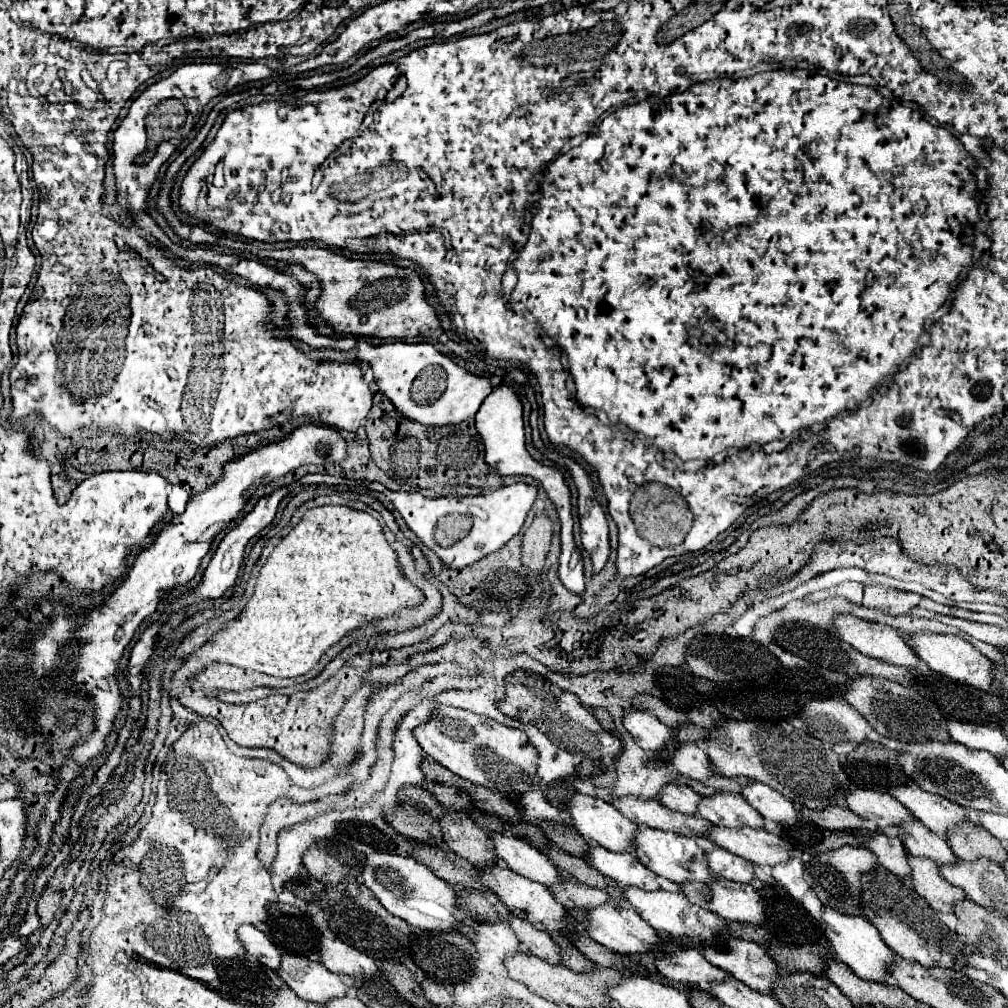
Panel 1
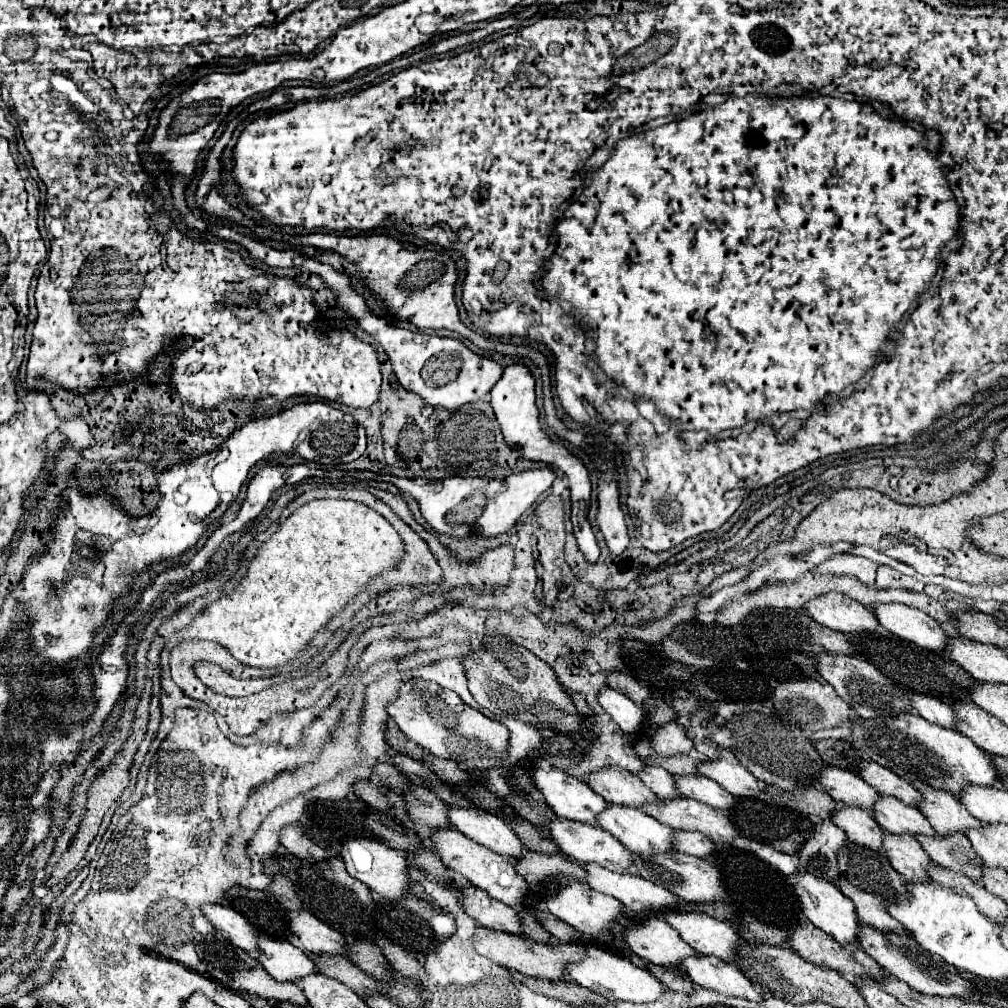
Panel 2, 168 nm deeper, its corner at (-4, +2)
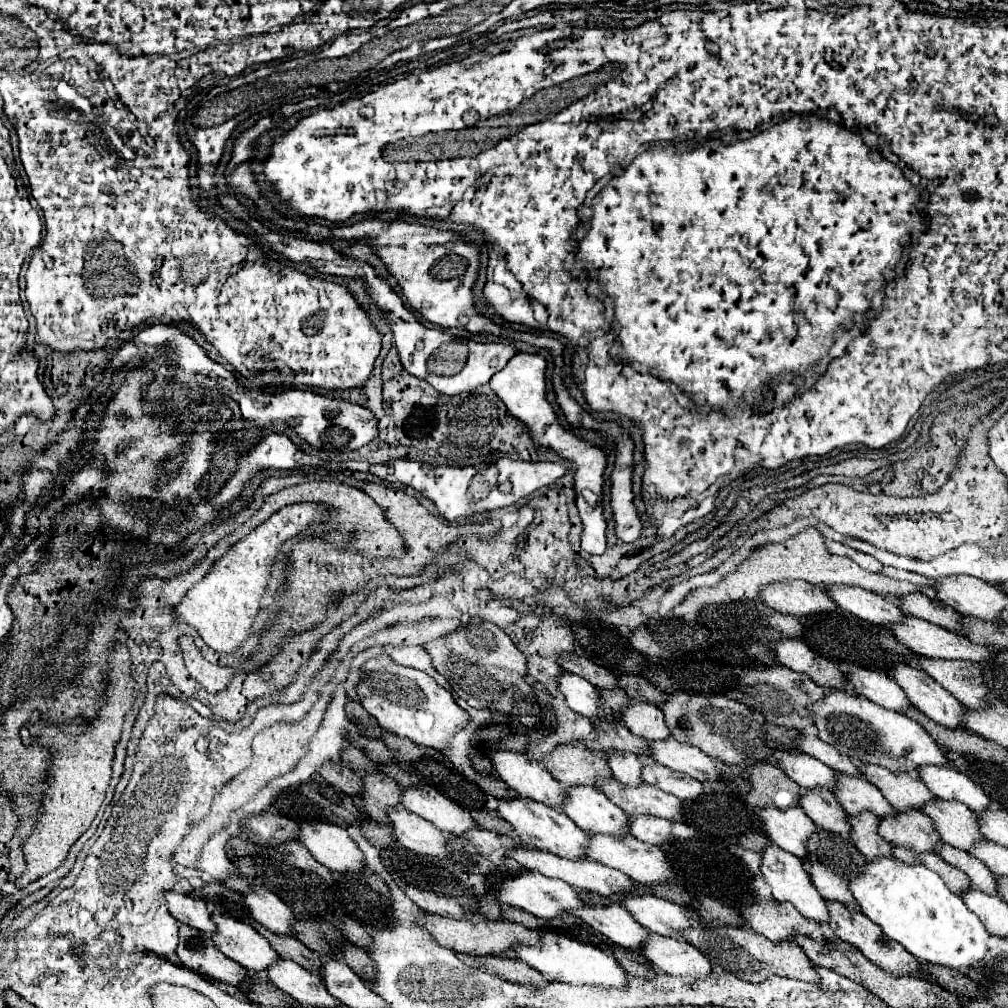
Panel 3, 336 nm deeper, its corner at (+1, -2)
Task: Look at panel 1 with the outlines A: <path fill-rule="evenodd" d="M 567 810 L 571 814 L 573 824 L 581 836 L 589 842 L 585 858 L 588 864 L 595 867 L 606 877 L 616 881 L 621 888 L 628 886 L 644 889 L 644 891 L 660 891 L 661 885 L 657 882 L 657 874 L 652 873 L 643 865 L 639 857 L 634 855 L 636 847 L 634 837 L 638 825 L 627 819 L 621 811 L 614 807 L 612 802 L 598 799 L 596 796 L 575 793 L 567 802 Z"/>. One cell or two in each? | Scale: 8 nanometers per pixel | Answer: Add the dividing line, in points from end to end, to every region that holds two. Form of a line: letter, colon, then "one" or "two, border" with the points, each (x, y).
A: two, border (589, 843), (593, 841), (613, 851), (633, 853)

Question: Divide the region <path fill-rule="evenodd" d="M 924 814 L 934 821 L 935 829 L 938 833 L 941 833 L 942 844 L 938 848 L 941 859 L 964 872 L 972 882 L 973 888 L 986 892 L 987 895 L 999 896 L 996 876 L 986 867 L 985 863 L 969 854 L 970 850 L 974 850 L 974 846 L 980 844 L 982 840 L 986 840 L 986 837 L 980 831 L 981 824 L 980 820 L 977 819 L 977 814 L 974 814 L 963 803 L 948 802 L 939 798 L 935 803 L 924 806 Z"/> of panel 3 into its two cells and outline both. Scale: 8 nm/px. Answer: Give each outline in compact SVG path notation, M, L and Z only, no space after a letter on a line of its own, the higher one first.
M937 798L935 803L924 806L924 814L934 821L942 842L961 851L974 850L974 846L986 840L980 831L977 814L963 803Z
M943 842L940 844L938 851L941 859L950 863L953 867L957 867L958 870L968 876L973 888L986 892L987 895L999 896L996 876L980 859L974 858L969 852L961 851Z

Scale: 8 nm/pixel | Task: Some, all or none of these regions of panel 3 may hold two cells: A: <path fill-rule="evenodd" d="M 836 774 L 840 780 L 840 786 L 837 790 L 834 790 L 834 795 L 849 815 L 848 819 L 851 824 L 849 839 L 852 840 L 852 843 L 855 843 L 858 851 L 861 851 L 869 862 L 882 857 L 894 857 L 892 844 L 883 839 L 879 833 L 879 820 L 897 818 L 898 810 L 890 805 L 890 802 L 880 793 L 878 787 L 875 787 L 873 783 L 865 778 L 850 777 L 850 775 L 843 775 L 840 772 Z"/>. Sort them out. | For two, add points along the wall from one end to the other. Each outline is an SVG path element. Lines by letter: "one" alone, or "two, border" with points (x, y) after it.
A: two, border (849, 816), (868, 812), (875, 814), (879, 819)

